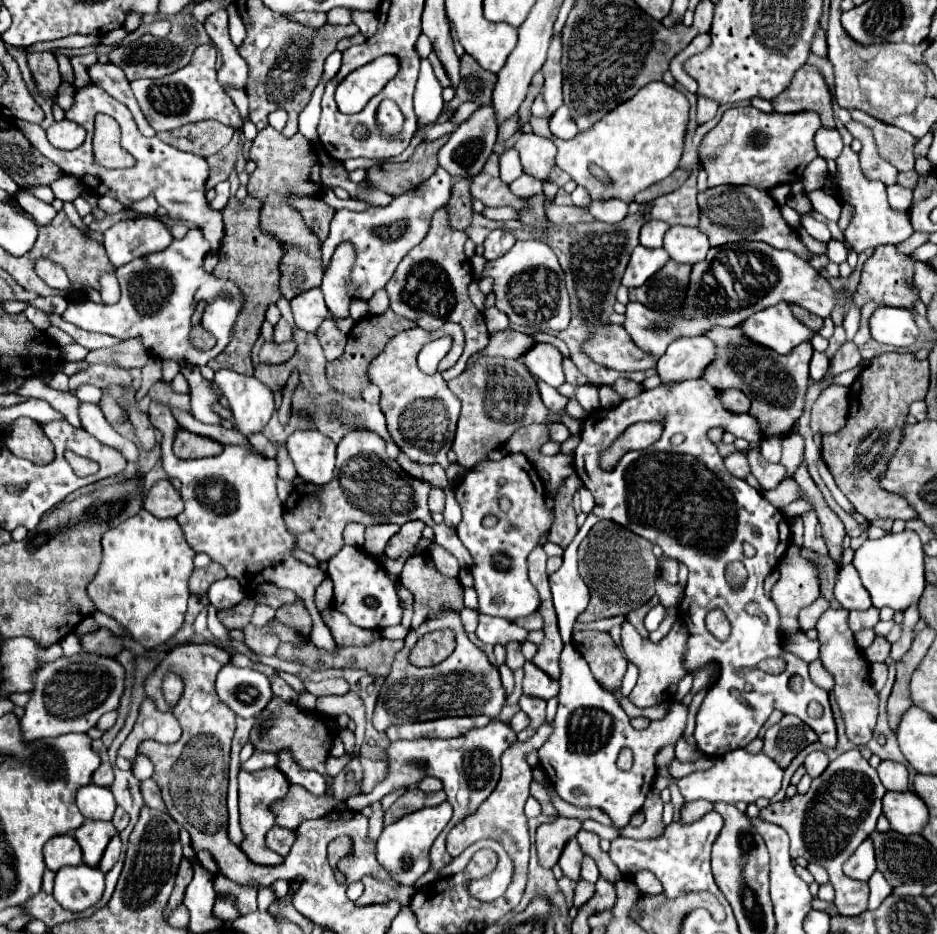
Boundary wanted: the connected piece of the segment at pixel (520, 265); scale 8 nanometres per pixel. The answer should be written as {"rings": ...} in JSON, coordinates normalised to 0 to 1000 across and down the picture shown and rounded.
{"rings":[[[551,258],[551,262],[549,262],[542,271],[538,271],[536,275],[531,275],[531,277],[527,277],[527,279],[521,279],[521,282],[519,282],[519,286],[517,286],[517,290],[514,290],[514,294],[512,294],[510,299],[514,299],[514,297],[525,297],[525,299],[527,299],[529,329],[531,329],[536,335],[540,335],[540,337],[542,337],[544,346],[549,346],[549,348],[561,348],[561,350],[568,350],[568,352],[572,352],[572,354],[602,354],[602,352],[606,350],[610,335],[608,335],[608,320],[606,320],[606,312],[604,312],[604,305],[602,305],[602,290],[600,290],[600,286],[598,286],[598,282],[596,282],[593,273],[589,271],[589,267],[587,267],[585,262],[578,262],[576,258]]]}

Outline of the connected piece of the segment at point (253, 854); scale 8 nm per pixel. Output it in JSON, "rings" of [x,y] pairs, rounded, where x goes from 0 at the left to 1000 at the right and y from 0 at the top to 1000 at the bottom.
{"rings":[[[288,821],[288,823],[277,823],[277,825],[256,825],[254,840],[256,840],[256,883],[258,883],[258,890],[263,894],[256,909],[273,926],[299,926],[299,924],[303,924],[301,915],[290,913],[284,907],[282,896],[284,896],[286,888],[292,883],[292,875],[290,875],[290,870],[286,870],[286,862],[290,862],[290,858],[299,858],[299,853],[303,853],[307,849],[307,845],[309,845],[307,834],[303,832],[303,828]]]}

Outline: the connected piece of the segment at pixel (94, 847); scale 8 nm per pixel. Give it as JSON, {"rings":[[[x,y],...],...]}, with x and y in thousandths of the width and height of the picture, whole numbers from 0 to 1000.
{"rings":[[[90,879],[81,890],[79,898],[88,907],[90,924],[96,928],[102,928],[109,920],[109,913],[120,896],[124,896],[128,890],[120,883],[120,879]]]}

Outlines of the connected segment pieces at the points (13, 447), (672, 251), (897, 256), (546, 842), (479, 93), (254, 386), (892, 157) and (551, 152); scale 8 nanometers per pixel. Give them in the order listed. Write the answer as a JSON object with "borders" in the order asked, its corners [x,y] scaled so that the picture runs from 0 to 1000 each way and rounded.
{"borders":[[[[19,446],[2,461],[2,472],[17,489],[30,491],[38,498],[51,498],[58,494],[58,476],[47,466],[45,455],[30,446]]],[[[715,243],[709,252],[709,267],[713,269],[715,277],[721,282],[747,282],[751,279],[758,260],[751,249],[747,249],[743,243]]],[[[941,262],[939,267],[933,269],[933,273],[924,279],[924,284],[920,288],[920,301],[911,316],[911,324],[916,329],[920,329],[924,322],[935,322],[937,327],[973,331],[980,320],[980,312],[978,312],[978,307],[969,309],[965,303],[969,297],[973,297],[973,288],[975,288],[975,279],[971,275],[963,273],[954,262]]],[[[593,875],[587,881],[578,881],[572,888],[572,911],[576,926],[583,930],[589,930],[604,903],[615,896],[615,892],[621,888],[621,881],[617,877],[604,877],[604,875]]],[[[502,59],[491,63],[491,89],[487,102],[495,108],[508,108],[510,112],[525,112],[525,97],[529,91],[529,80],[517,76]]],[[[243,395],[231,397],[228,408],[237,414],[237,421],[245,431],[252,461],[260,468],[277,464],[292,440],[288,414],[273,404],[260,404]]],[[[907,119],[907,125],[931,138],[935,155],[937,155],[937,164],[941,170],[952,175],[958,183],[975,181],[973,160],[978,155],[978,147],[973,147],[971,142],[967,142],[954,134],[946,134],[941,130],[937,132],[933,125],[928,125],[922,119]]],[[[557,142],[549,153],[549,160],[555,164],[557,179],[566,187],[581,194],[587,183],[591,181],[593,170],[593,155],[587,147],[574,147],[570,142]]]]}

